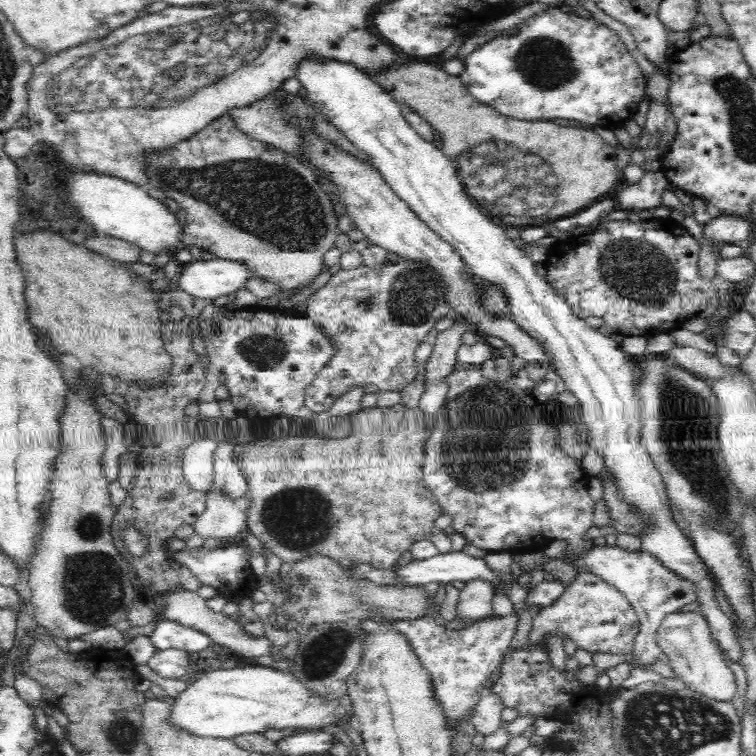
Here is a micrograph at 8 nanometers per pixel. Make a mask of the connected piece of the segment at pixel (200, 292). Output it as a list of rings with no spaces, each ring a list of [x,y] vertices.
[[[226,259],[193,260],[175,278],[174,287],[182,288],[196,298],[213,301],[218,296],[228,296],[242,288],[246,289],[248,280],[254,277],[240,262]]]

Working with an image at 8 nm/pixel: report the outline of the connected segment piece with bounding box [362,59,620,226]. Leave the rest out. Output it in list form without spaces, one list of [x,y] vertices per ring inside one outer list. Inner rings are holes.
[[[419,59],[415,62],[406,62],[406,64],[400,64],[399,67],[386,68],[386,70],[380,70],[380,72],[376,71],[366,71],[362,70],[363,73],[370,78],[370,80],[375,81],[376,84],[382,85],[384,92],[388,93],[395,101],[398,106],[407,105],[412,109],[412,112],[415,112],[420,118],[424,119],[427,124],[430,124],[433,128],[437,128],[439,130],[440,135],[442,135],[442,141],[439,146],[441,151],[452,161],[452,164],[456,167],[456,174],[460,179],[460,184],[463,184],[464,192],[467,193],[468,198],[475,204],[475,206],[479,209],[484,216],[488,219],[491,219],[490,216],[496,216],[502,220],[502,216],[506,218],[532,218],[532,224],[534,224],[534,218],[538,217],[538,222],[540,226],[542,226],[542,222],[552,222],[552,220],[559,220],[561,218],[571,217],[572,215],[576,215],[579,211],[582,211],[586,207],[594,204],[594,202],[598,202],[614,184],[616,184],[616,180],[618,180],[618,176],[620,176],[620,170],[616,168],[616,146],[612,146],[612,144],[608,144],[608,142],[604,142],[598,134],[595,134],[590,128],[566,128],[566,126],[558,126],[558,124],[552,124],[552,122],[524,122],[524,120],[515,120],[512,117],[507,117],[501,114],[498,114],[496,110],[486,110],[486,106],[482,106],[482,103],[476,100],[471,92],[468,92],[468,89],[462,84],[461,78],[459,75],[452,75],[448,72],[444,71],[442,68],[439,68],[437,65],[431,66],[423,62],[422,59]],[[534,152],[538,154],[538,156],[542,156],[544,160],[548,158],[550,160],[550,164],[552,164],[552,170],[556,172],[556,176],[558,176],[558,196],[556,196],[556,176],[552,174],[552,170],[550,170],[550,166],[544,162],[544,160],[540,160],[538,156],[534,156]]]

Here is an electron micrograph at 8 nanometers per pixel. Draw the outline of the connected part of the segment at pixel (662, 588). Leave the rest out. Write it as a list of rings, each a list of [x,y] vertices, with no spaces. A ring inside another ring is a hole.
[[[592,546],[586,552],[568,552],[562,554],[563,560],[578,573],[587,572],[599,576],[606,584],[613,586],[625,596],[626,601],[632,606],[640,623],[640,632],[634,641],[632,655],[639,662],[653,664],[661,650],[658,648],[655,634],[662,620],[671,613],[681,611],[684,606],[696,601],[695,588],[690,582],[685,582],[680,575],[673,574],[668,567],[662,566],[660,559],[650,555],[648,552],[627,552],[617,546],[610,547]]]

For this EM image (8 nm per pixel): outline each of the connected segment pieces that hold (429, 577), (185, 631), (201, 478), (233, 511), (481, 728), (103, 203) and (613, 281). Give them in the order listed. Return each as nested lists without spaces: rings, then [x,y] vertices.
[[[461,551],[439,553],[424,560],[412,559],[394,571],[406,586],[420,587],[434,582],[448,585],[452,580],[465,583],[474,579],[494,584],[500,578],[500,572],[492,571],[482,557],[468,556]]]
[[[157,618],[155,631],[150,639],[157,650],[174,648],[189,653],[204,650],[214,643],[205,632],[162,618]]]
[[[195,438],[184,448],[183,472],[189,487],[199,492],[208,492],[214,480],[214,452],[219,442],[211,438]]]
[[[206,494],[205,512],[192,525],[196,536],[205,540],[239,539],[247,534],[246,514],[226,495]]]
[[[485,692],[480,698],[480,702],[476,704],[471,716],[475,731],[483,738],[496,734],[503,724],[503,720],[500,718],[502,709],[503,704],[499,697],[495,693]]]
[[[78,169],[78,171],[82,171],[82,174],[68,180],[66,192],[70,194],[72,204],[80,210],[82,220],[85,224],[94,226],[93,230],[95,232],[104,233],[118,240],[125,240],[137,246],[142,252],[150,252],[154,256],[167,254],[174,258],[178,250],[184,247],[182,242],[184,224],[182,225],[178,221],[176,213],[170,211],[162,199],[156,199],[148,195],[146,193],[147,188],[136,186],[119,177],[104,176],[103,173],[96,173],[95,171],[84,171],[84,169]]]
[[[650,219],[650,222],[640,222],[640,224],[634,224],[634,222],[628,222],[626,220],[611,220],[603,221],[597,229],[593,231],[580,230],[580,232],[573,233],[566,240],[560,240],[556,244],[550,246],[547,254],[547,259],[544,262],[548,274],[545,278],[548,284],[558,293],[560,297],[570,305],[571,311],[580,319],[585,320],[589,316],[598,317],[604,319],[605,325],[614,330],[615,333],[625,336],[644,336],[644,338],[650,338],[656,336],[656,334],[671,333],[682,328],[682,324],[686,320],[700,315],[705,312],[708,299],[712,295],[715,295],[716,285],[713,279],[708,280],[700,274],[699,270],[699,243],[686,231],[681,224],[672,222],[660,222],[660,219]]]

